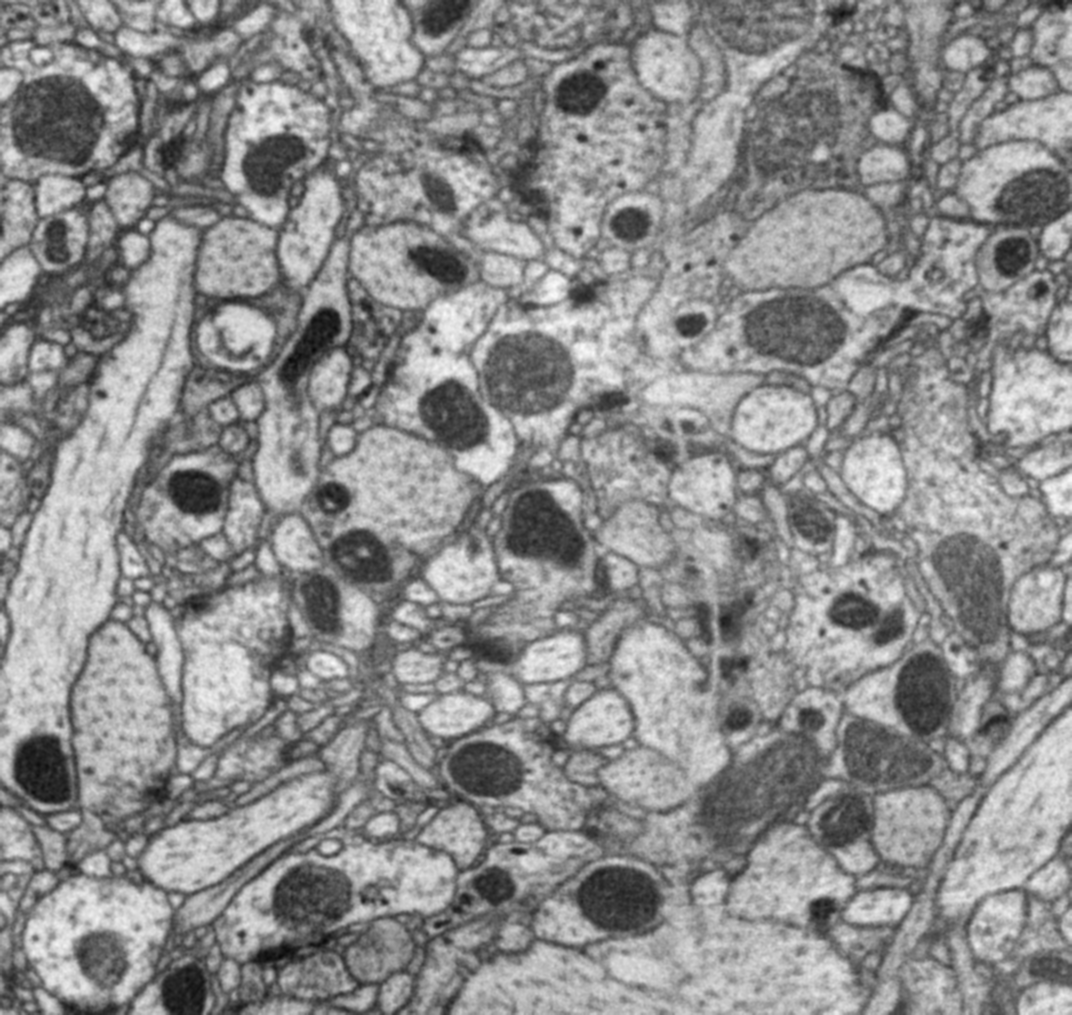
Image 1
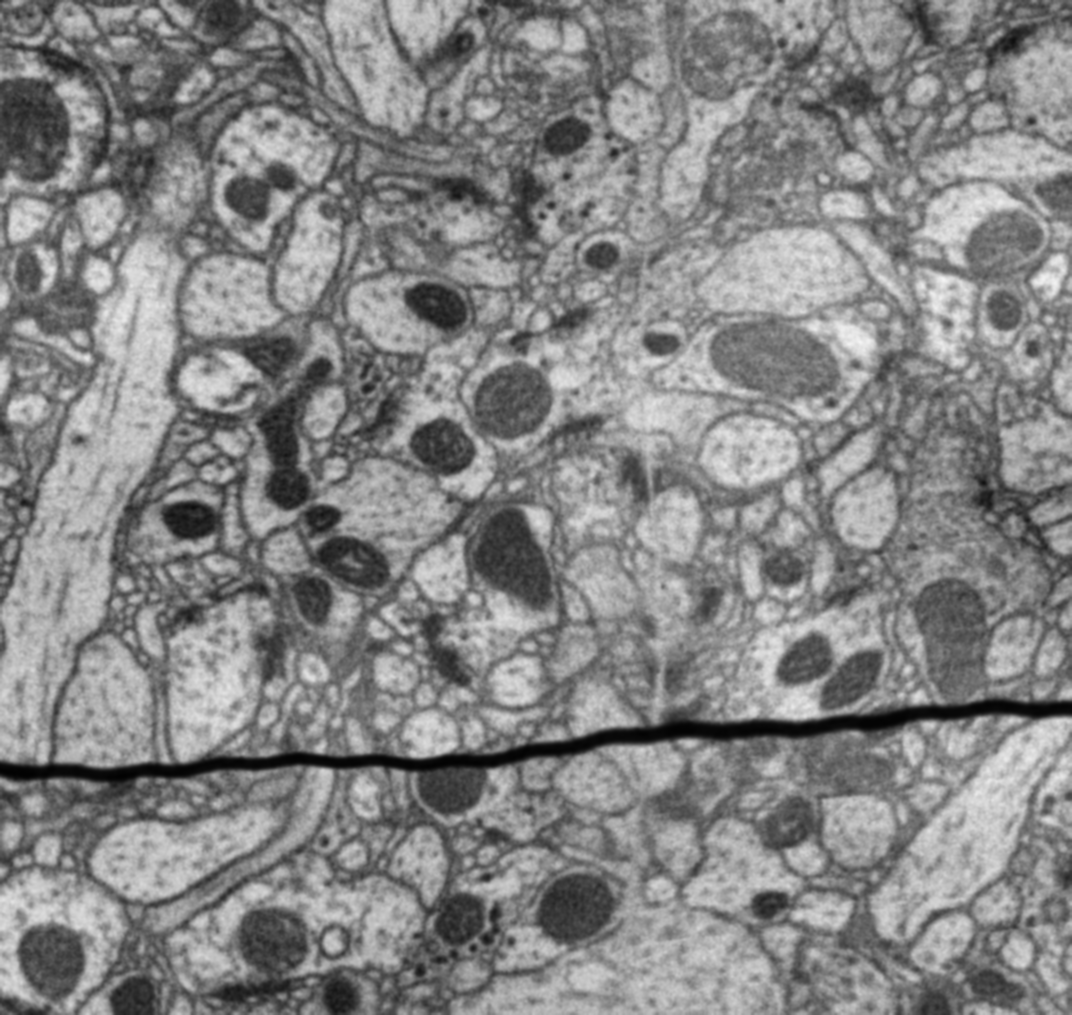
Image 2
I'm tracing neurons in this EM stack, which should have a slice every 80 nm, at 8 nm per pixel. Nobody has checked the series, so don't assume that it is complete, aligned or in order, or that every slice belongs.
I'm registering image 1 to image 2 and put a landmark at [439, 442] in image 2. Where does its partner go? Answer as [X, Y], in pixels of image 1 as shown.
[450, 414]

